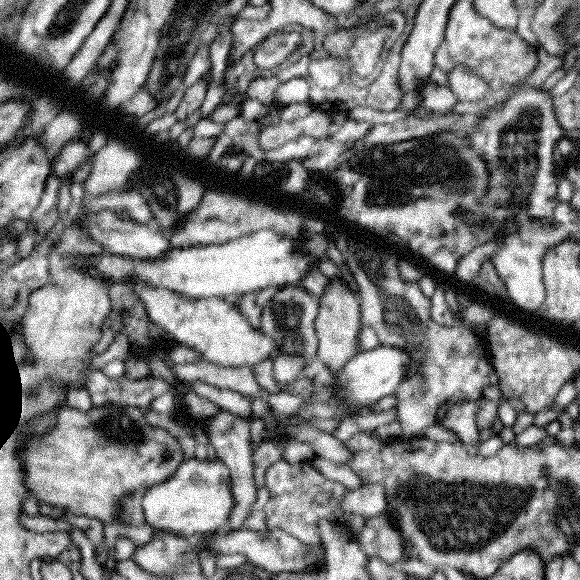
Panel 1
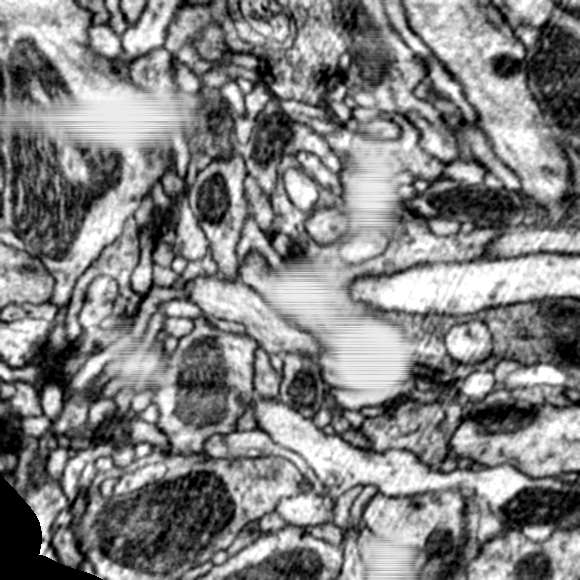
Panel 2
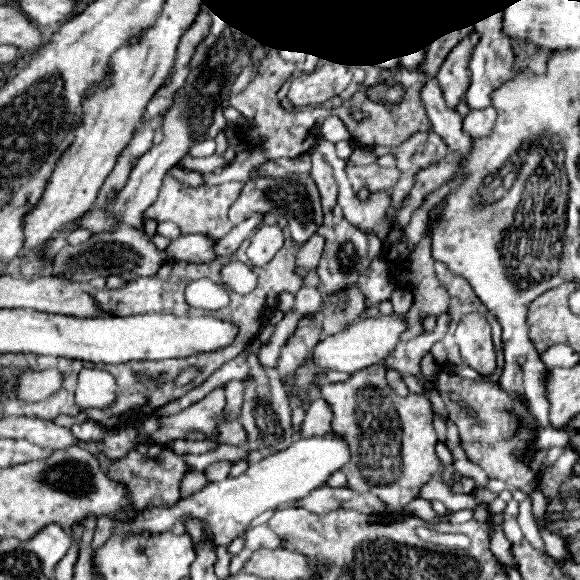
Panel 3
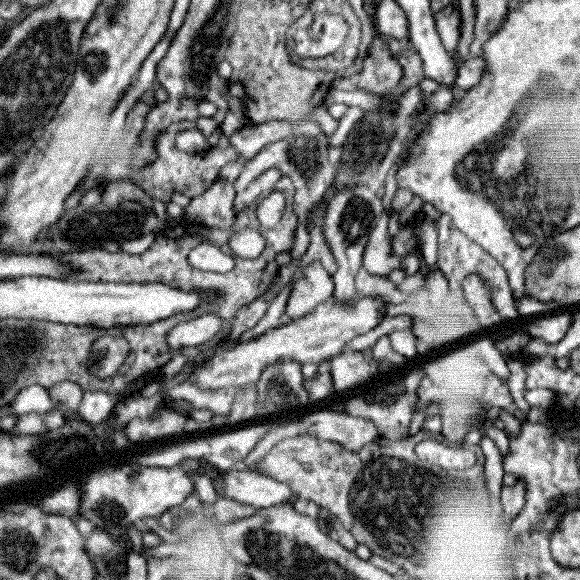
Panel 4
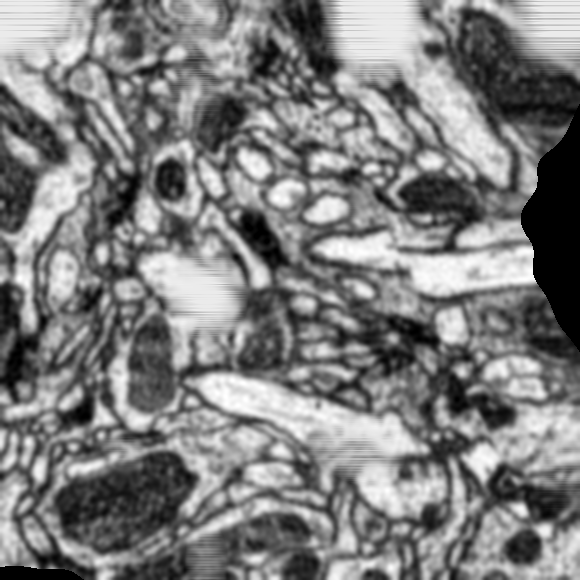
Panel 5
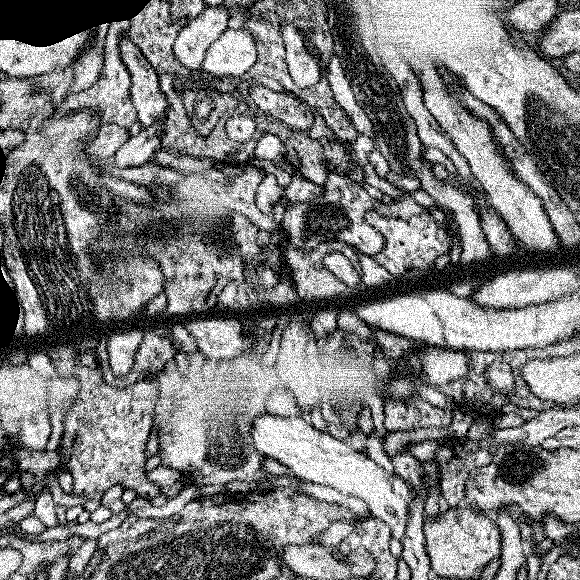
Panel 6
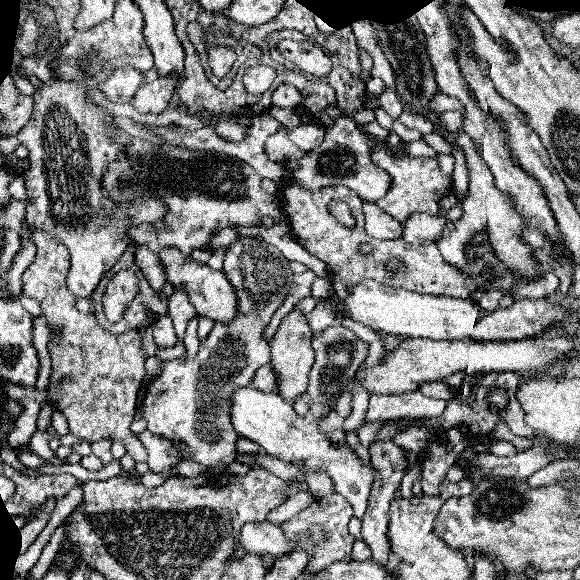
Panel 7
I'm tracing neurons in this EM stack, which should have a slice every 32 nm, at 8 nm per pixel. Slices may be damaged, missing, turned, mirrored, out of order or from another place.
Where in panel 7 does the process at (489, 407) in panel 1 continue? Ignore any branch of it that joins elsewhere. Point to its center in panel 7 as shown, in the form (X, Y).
(95, 377)

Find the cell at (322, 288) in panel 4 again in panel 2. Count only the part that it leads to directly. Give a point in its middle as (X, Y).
(257, 276)

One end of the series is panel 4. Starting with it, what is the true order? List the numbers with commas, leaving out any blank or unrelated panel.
4, 2, 5, 3, 6, 7, 1

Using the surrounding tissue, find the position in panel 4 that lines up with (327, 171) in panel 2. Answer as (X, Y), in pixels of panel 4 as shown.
(245, 190)

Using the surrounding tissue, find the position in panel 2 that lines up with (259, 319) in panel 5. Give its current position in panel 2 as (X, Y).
(304, 354)

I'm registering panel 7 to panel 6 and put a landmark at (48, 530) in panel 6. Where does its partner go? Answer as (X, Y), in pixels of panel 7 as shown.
(42, 463)

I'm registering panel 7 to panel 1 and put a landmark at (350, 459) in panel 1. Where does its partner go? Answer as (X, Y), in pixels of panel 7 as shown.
(273, 498)

